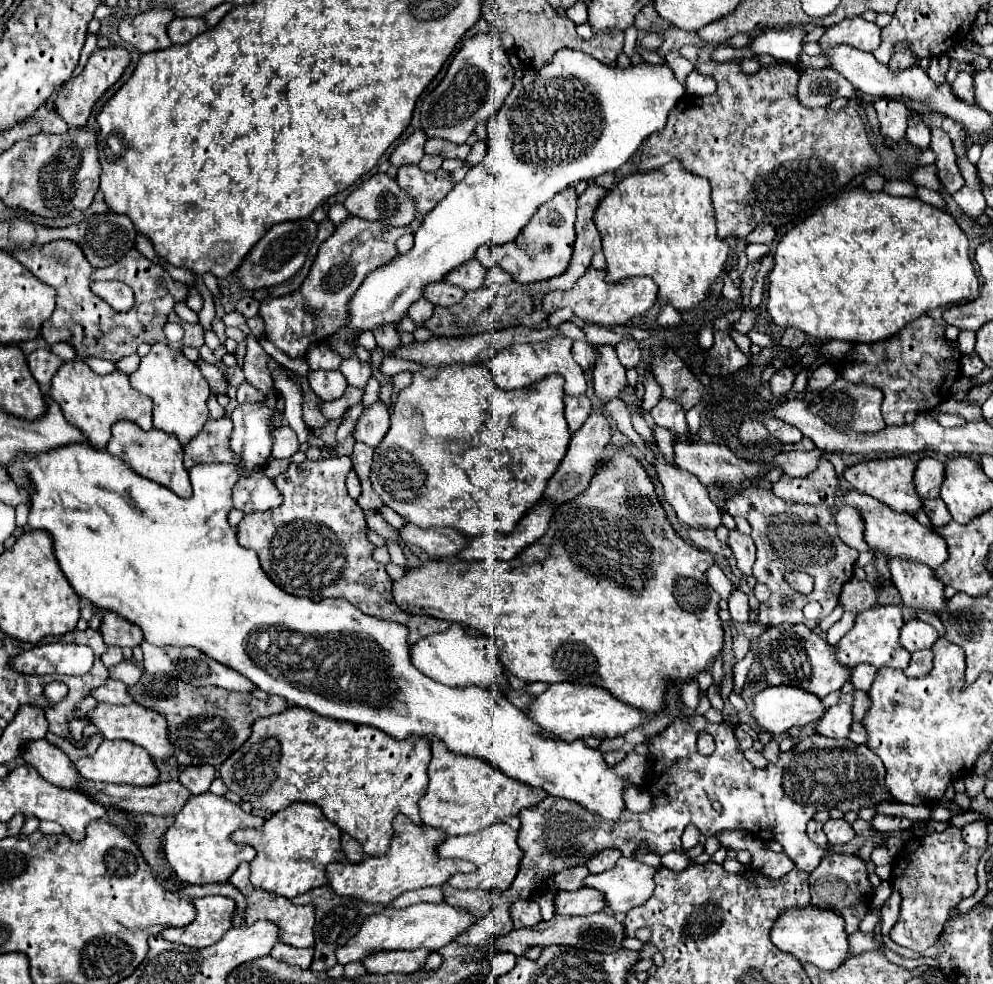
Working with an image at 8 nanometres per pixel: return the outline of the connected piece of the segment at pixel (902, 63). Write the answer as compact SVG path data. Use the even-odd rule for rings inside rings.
M904 49L904 51L898 51L898 53L894 53L888 65L892 65L892 67L898 67L898 69L904 69L904 67L910 67L910 65L914 65L918 59L920 59L920 57L918 57L914 51L910 51L910 49Z

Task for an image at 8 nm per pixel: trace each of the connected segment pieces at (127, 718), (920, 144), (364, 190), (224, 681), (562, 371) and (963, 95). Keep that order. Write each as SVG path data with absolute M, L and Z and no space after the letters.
M100 703L90 713L90 721L104 733L106 739L124 739L134 745L140 745L150 753L152 759L168 761L174 757L174 745L170 743L170 737L168 737L168 723L164 721L164 715L156 713L154 709L144 709L136 703L130 703L130 705Z
M914 115L910 121L908 121L908 131L906 131L906 137L912 145L916 145L918 149L928 149L930 147L930 129Z
M376 173L360 183L346 197L344 207L350 215L384 221L392 227L410 225L416 217L416 201L412 201L388 173Z
M144 639L138 647L144 653L144 671L146 673L172 675L194 687L214 685L214 687L222 687L228 691L252 691L254 689L254 685L248 679L244 679L240 673L236 673L234 669L230 669L226 665L220 665L218 661L212 661L212 657L204 657L204 653L200 653L200 649L178 649L172 645L168 645L168 649L160 649L156 645L148 645L148 641L144 641Z
M556 335L548 341L538 341L538 343L520 343L520 345L510 345L508 349L502 349L488 361L488 369L494 375L494 381L498 387L512 391L512 389L524 389L530 387L544 377L558 373L566 379L564 391L566 395L584 395L586 393L586 377L582 367L572 359L572 341L568 337Z
M960 71L952 89L956 93L960 93L960 99L968 101L968 103L974 103L974 85L972 85L972 73L968 71Z

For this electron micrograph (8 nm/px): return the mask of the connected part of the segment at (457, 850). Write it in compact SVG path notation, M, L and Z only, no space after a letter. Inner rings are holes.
M496 823L480 833L474 833L474 835L462 835L462 837L446 837L438 847L436 847L436 853L444 859L448 857L454 857L454 859L466 859L466 861L472 861L478 869L474 873L468 873L468 875L454 875L448 879L448 885L456 887L456 889L484 889L484 891L506 891L516 873L518 873L518 865L522 861L522 851L520 847L516 845L516 837L518 833L506 825L506 823Z

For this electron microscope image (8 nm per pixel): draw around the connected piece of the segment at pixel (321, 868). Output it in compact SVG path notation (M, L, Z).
M292 803L286 809L274 813L258 829L240 829L232 833L232 841L250 845L256 849L256 857L250 861L250 883L268 893L294 899L310 889L326 883L326 865L344 861L340 849L340 831L330 823L322 809L312 803Z

